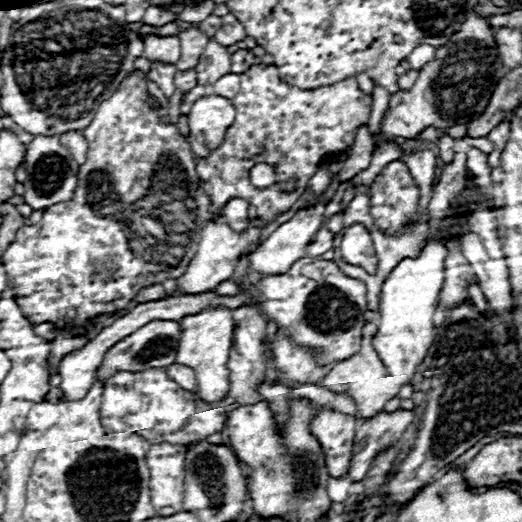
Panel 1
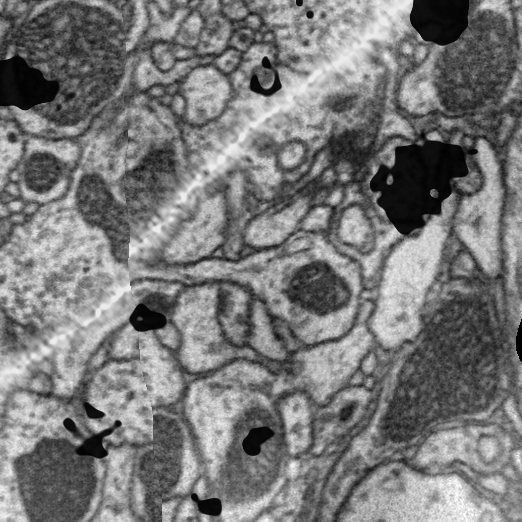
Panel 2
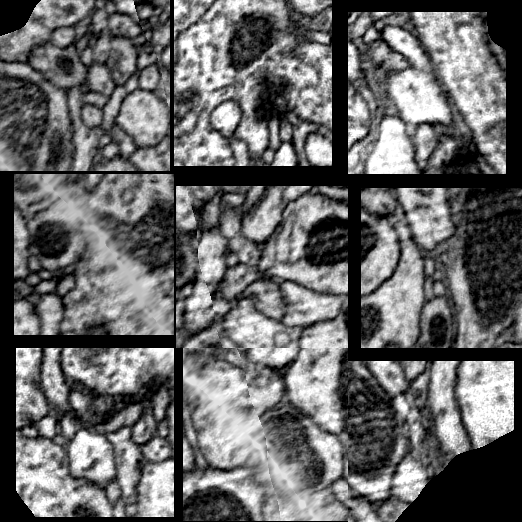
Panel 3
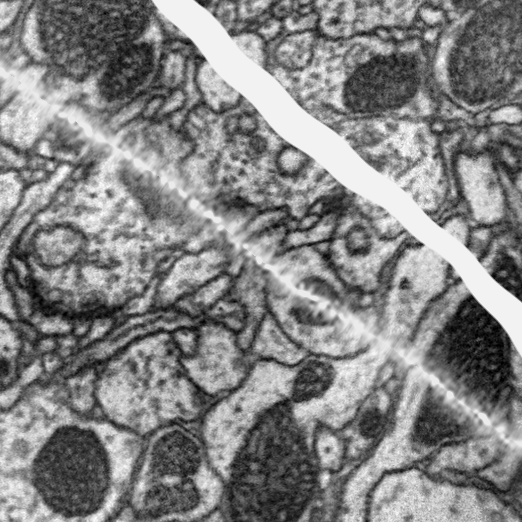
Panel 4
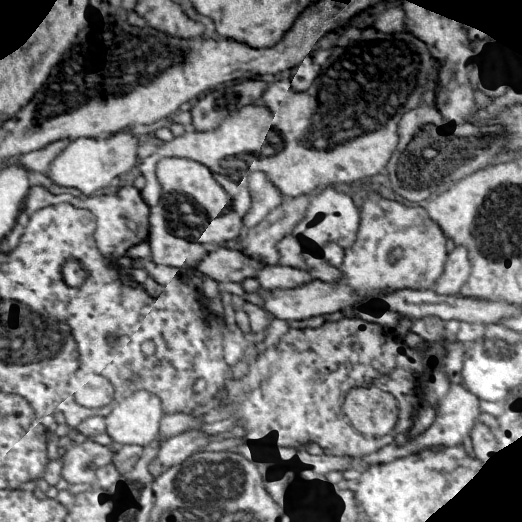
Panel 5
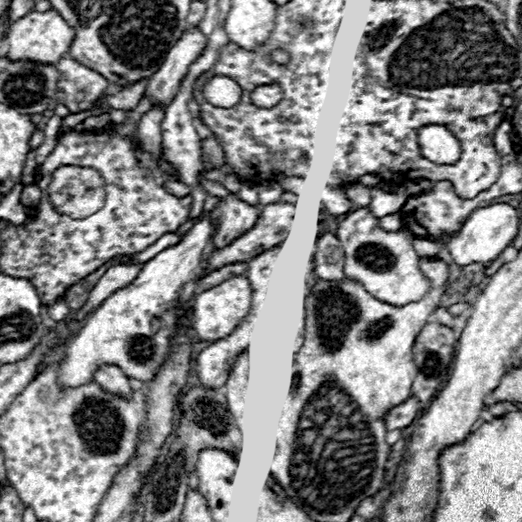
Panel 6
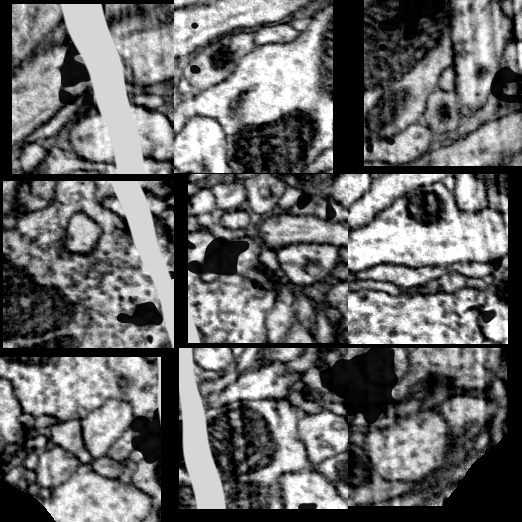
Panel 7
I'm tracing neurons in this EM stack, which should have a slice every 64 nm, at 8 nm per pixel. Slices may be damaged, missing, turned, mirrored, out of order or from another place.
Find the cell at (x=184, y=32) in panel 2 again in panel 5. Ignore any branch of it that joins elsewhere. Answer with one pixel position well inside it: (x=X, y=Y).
(x=124, y=459)

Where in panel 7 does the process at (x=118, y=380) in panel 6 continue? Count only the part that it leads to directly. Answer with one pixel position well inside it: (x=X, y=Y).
(x=468, y=191)

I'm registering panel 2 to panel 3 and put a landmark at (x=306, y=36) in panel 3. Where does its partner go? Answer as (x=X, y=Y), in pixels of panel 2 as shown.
(x=401, y=126)

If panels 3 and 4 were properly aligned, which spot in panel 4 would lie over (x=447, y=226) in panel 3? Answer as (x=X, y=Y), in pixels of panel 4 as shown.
(x=413, y=334)

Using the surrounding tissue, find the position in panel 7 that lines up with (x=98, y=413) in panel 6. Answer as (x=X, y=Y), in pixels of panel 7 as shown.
(x=497, y=190)

